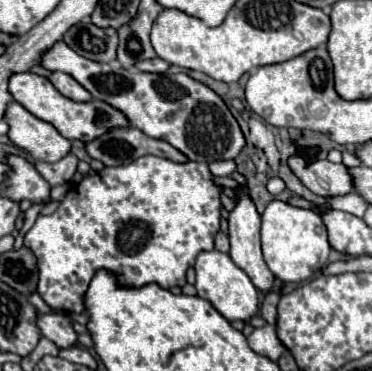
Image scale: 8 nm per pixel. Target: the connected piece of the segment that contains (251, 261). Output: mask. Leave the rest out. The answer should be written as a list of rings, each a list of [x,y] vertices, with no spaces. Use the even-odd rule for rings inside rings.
[[[237,186],[235,188],[235,208],[229,212],[229,240],[231,240],[229,256],[251,278],[255,288],[259,288],[263,292],[269,292],[273,288],[273,284],[275,284],[275,276],[265,266],[265,260],[263,260],[263,254],[261,254],[261,234],[259,234],[259,228],[261,228],[261,214],[257,212],[253,198],[245,190],[245,186]]]

